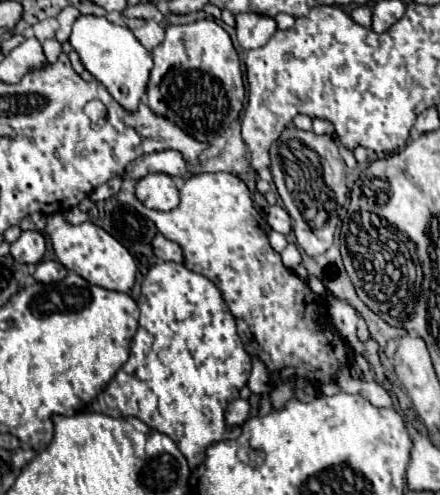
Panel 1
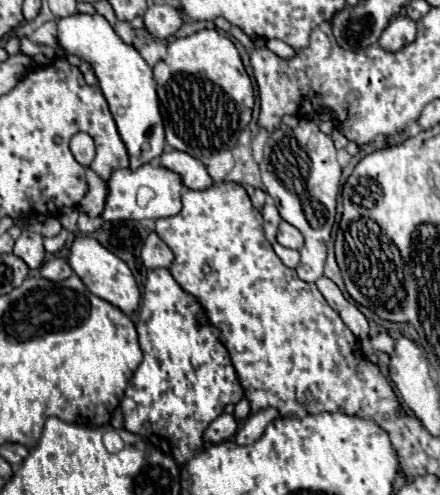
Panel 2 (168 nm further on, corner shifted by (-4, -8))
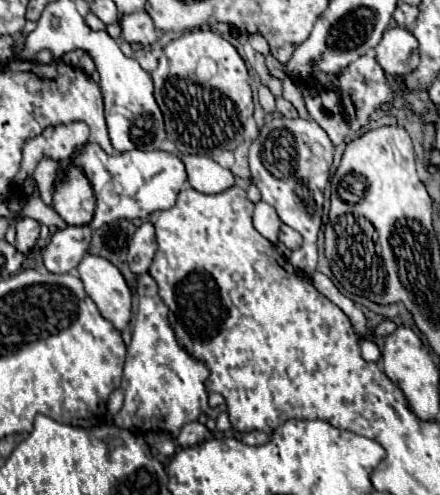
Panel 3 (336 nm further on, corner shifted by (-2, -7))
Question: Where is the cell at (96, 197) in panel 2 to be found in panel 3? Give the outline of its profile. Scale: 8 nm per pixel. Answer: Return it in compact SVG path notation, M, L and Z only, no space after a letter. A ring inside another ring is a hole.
M67 167L65 175L55 179L55 205L53 209L69 225L89 225L95 211L95 195L91 181L83 175L81 167Z

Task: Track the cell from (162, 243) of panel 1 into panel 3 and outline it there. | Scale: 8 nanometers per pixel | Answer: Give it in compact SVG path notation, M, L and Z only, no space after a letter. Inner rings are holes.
M143 223L131 243L129 243L129 255L127 255L127 261L129 261L129 267L133 273L137 275L143 275L149 271L151 267L151 259L155 259L155 229L151 223Z

